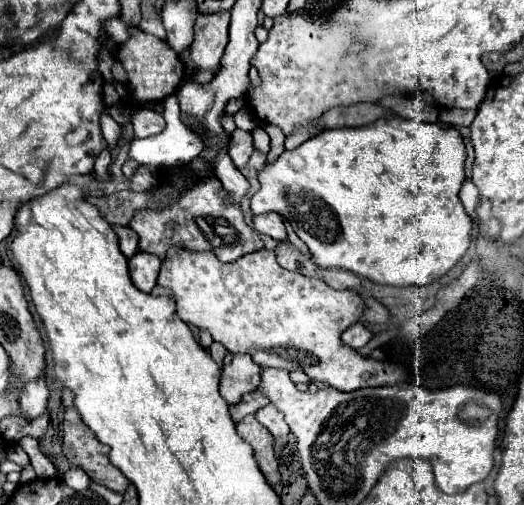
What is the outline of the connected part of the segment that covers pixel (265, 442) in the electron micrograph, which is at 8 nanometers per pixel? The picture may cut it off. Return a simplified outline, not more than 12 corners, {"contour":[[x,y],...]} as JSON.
{"contour":[[254,415],[236,425],[270,485],[280,481],[274,439]]}

